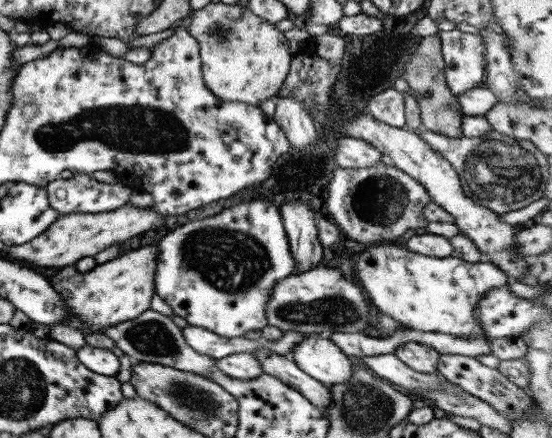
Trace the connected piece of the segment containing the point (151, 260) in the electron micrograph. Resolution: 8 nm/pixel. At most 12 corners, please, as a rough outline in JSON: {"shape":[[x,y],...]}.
{"shape":[[157,246],[48,279],[67,326],[101,333],[150,309]]}

